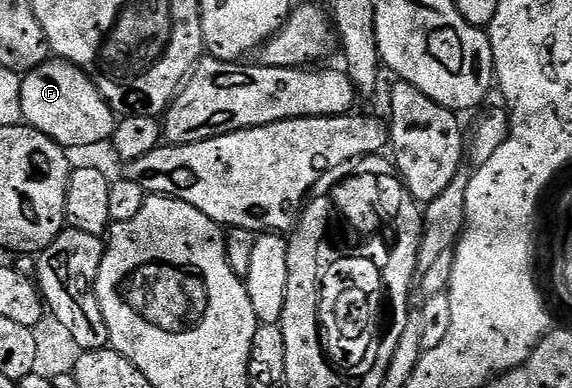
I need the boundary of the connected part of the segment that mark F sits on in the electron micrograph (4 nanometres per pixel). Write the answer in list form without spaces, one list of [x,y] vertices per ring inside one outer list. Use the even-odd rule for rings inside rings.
[[[51,57],[44,65],[32,69],[28,74],[21,76],[22,92],[22,118],[29,126],[34,127],[40,133],[44,133],[54,143],[59,143],[63,149],[70,147],[94,147],[111,138],[116,122],[115,111],[106,104],[106,99],[96,89],[90,76],[82,68],[74,63],[68,63],[64,59]]]

